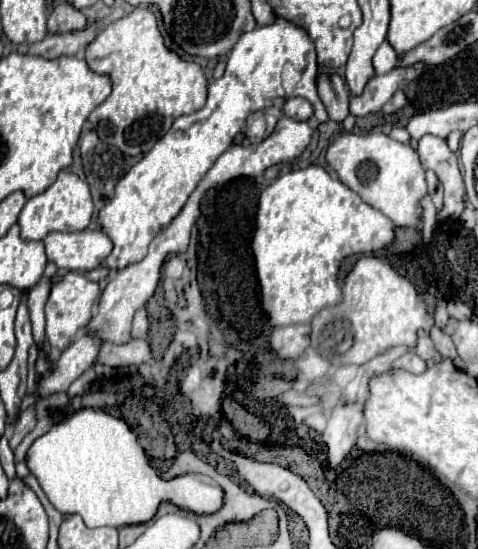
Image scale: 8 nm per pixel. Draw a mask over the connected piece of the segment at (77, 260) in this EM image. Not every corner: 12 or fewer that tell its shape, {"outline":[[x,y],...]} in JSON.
{"outline":[[105,231],[49,233],[47,259],[93,271],[113,249]]}

